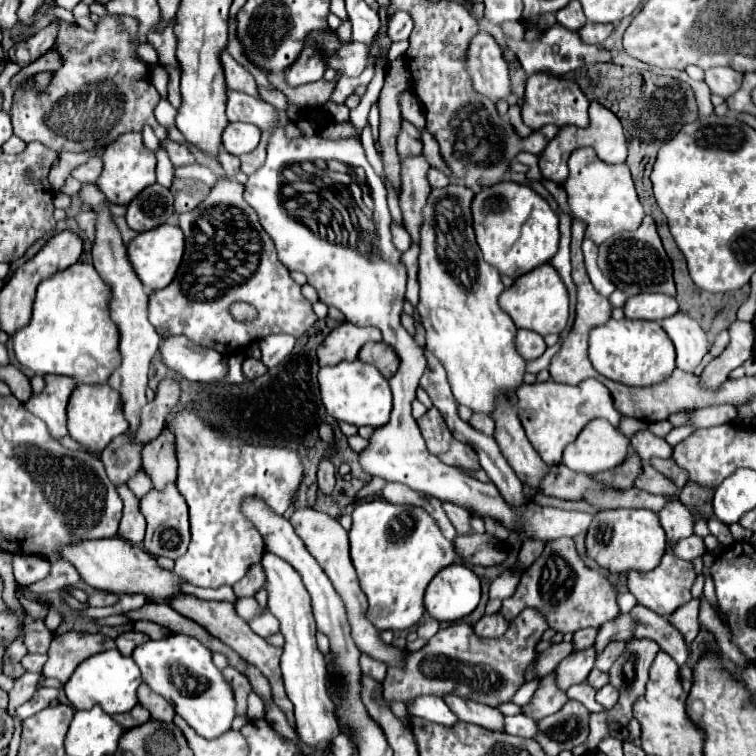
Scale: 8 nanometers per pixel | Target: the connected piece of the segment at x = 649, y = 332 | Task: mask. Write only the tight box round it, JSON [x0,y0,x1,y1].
[589,318,675,386]

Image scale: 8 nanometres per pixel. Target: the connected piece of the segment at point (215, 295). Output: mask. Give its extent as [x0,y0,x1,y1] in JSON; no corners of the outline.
[149,178,317,356]

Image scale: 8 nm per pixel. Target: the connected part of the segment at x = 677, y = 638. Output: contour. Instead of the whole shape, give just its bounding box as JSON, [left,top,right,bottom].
[629,604,689,668]

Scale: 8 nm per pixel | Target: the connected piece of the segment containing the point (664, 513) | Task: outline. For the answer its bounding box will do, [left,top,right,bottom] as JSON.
[659,494,693,546]

